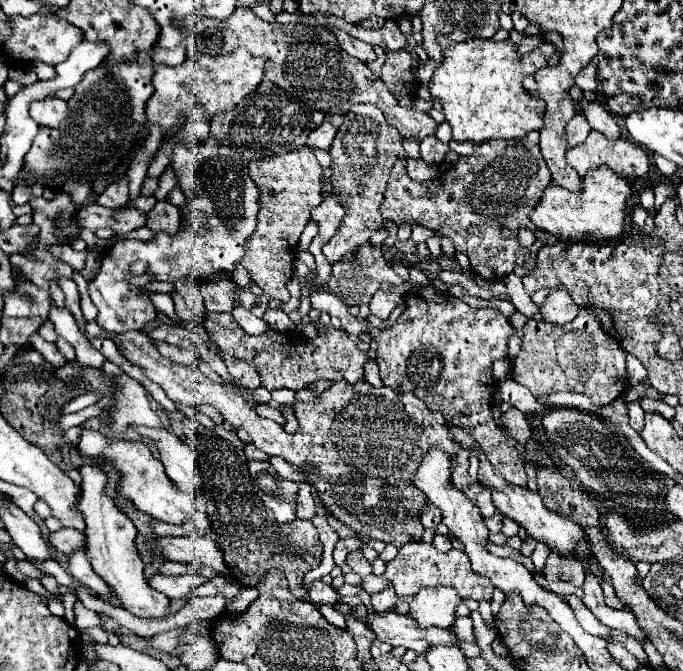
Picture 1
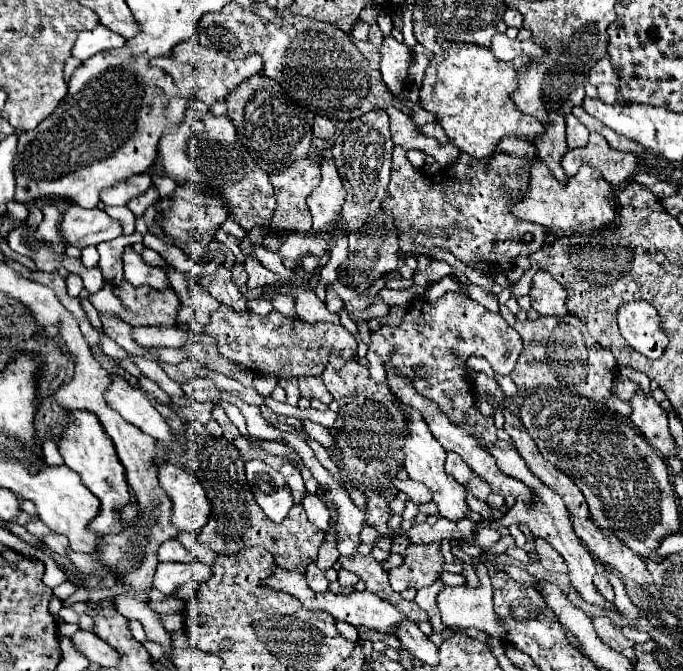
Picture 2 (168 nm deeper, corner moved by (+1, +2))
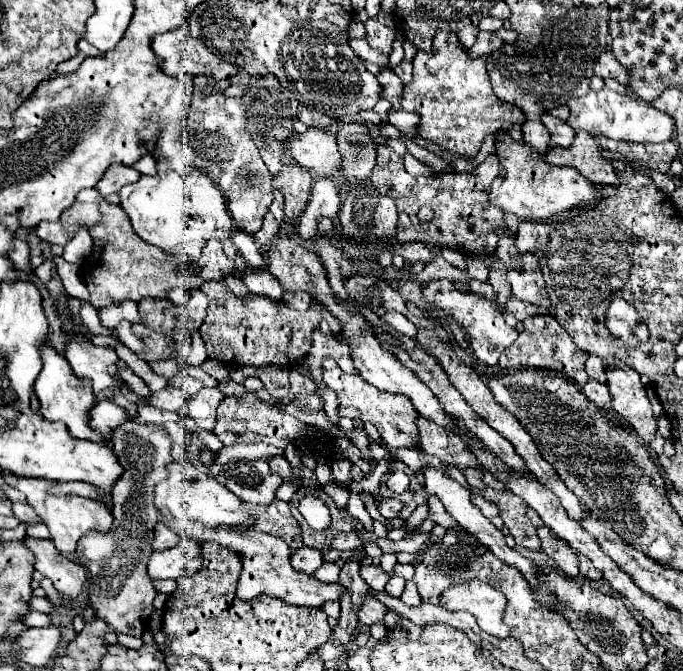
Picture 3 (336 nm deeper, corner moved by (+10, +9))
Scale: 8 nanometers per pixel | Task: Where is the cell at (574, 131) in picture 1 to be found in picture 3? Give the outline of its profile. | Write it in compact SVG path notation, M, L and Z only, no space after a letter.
M543 114L541 122L543 122L543 126L547 128L547 132L551 136L551 146L567 148L573 142L575 132L573 132L573 128L567 122L561 122L561 120L557 120L557 118L549 116L549 114Z

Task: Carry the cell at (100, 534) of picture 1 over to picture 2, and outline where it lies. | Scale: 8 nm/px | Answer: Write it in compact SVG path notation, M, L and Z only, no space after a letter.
M74 411L74 417L70 421L70 427L66 429L62 441L60 441L60 455L64 463L82 475L84 485L100 499L100 513L98 517L88 525L90 531L96 535L118 535L124 529L124 521L120 519L120 509L130 503L128 483L124 475L124 465L120 463L116 449L110 441L110 437L104 433L100 421L94 417L94 413L86 411Z

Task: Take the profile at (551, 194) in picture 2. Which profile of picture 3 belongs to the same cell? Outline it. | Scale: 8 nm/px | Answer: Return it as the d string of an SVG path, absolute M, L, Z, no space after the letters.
M507 132L497 136L495 154L499 156L499 166L505 174L499 174L499 178L491 184L489 202L503 212L513 212L519 220L541 222L577 204L591 204L595 200L595 186L577 170L565 166L549 166L543 156L533 152L531 146L515 142Z

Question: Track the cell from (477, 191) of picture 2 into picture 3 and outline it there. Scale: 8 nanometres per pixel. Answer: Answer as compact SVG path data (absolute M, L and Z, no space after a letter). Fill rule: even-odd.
M387 146L377 148L377 163L371 180L380 194L391 196L397 204L399 224L397 242L423 242L425 246L453 248L465 256L491 256L497 246L495 228L505 224L503 212L489 204L489 186L499 176L499 160L495 154L487 156L471 174L433 174L411 176L405 172L403 156L395 154ZM421 206L433 206L433 222L421 222L417 210Z

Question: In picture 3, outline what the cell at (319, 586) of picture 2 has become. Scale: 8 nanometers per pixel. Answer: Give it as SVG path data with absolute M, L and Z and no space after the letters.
M309 546L297 548L291 554L291 564L293 564L293 568L297 568L301 572L313 574L323 564L323 552L317 548L309 548Z

